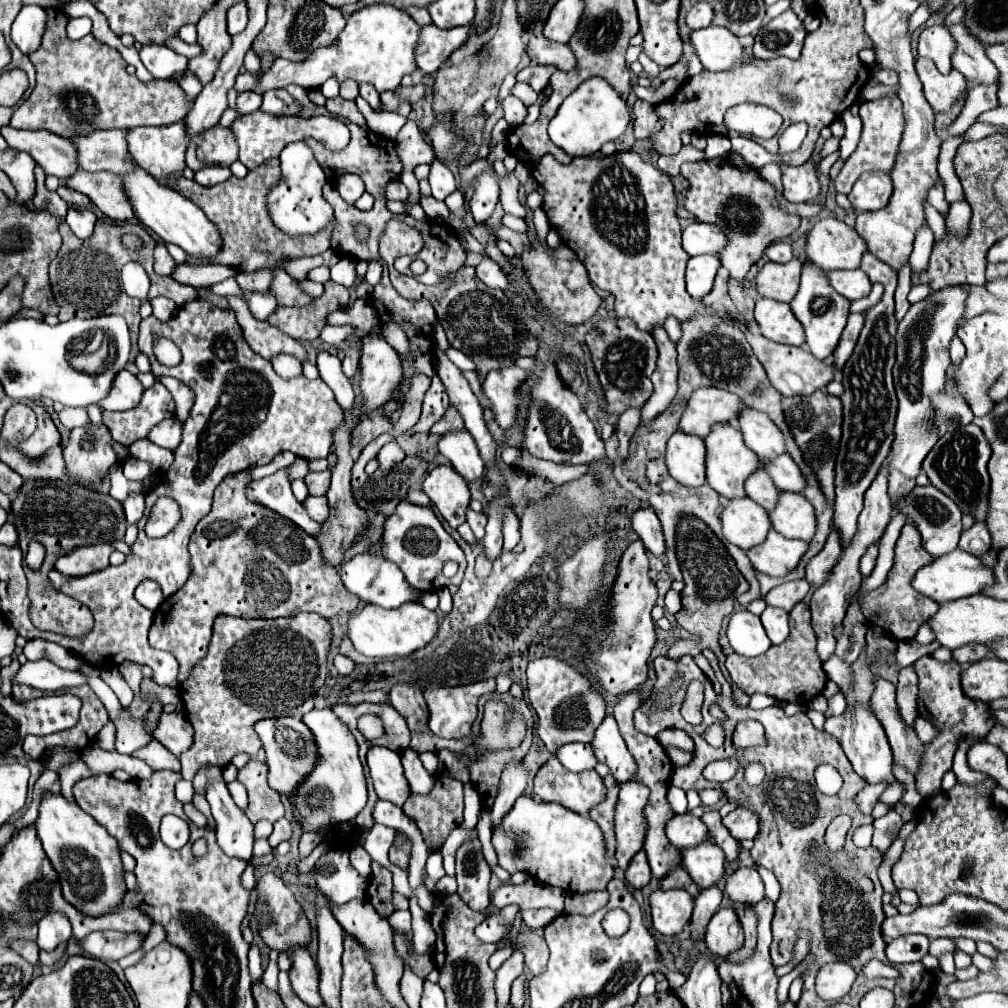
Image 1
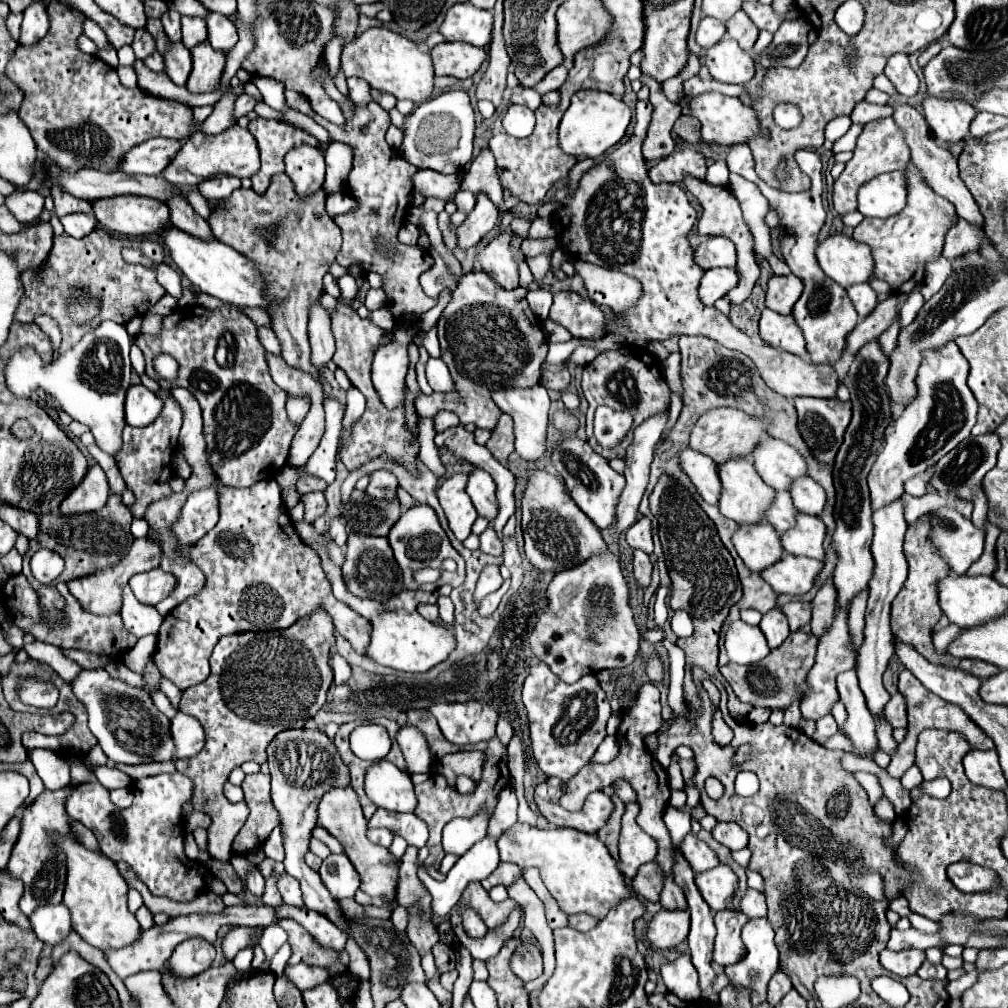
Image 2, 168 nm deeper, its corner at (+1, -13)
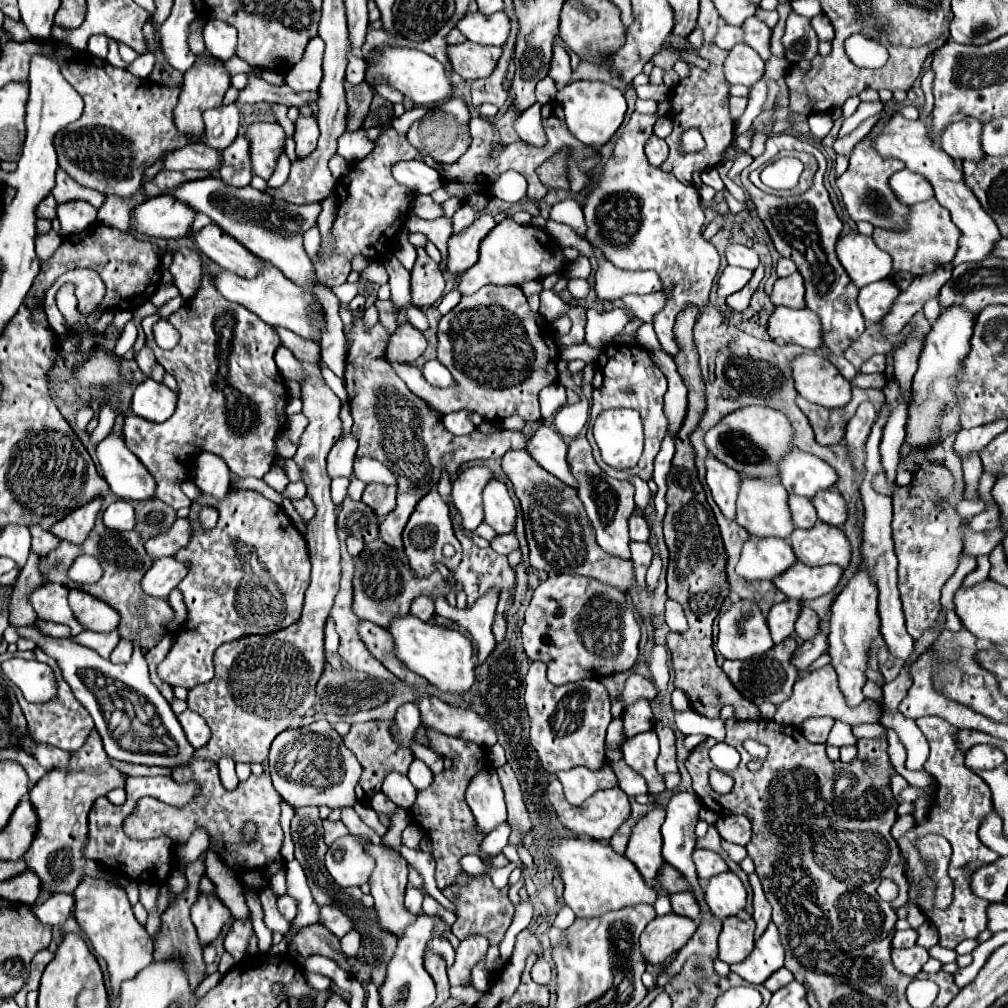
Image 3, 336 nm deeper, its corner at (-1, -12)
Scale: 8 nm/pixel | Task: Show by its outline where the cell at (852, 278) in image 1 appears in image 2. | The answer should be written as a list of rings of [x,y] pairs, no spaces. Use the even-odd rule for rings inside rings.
[[[868,282],[854,284],[854,286],[846,288],[846,292],[848,292],[848,298],[852,300],[856,312],[860,314],[860,318],[868,316],[870,310],[874,310],[874,306],[876,306],[876,292],[870,288]]]

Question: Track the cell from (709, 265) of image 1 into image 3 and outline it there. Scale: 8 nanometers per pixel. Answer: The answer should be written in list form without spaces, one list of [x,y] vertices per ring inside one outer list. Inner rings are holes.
[[[728,265],[718,279],[718,297],[724,299],[724,297],[740,291],[750,281],[750,277],[752,277],[752,271]]]

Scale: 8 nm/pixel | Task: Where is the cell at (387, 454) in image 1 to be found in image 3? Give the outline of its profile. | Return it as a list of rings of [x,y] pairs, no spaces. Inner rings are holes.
[[[370,483],[364,489],[362,501],[378,515],[384,517],[396,507],[396,487],[394,485],[380,485],[380,483]]]

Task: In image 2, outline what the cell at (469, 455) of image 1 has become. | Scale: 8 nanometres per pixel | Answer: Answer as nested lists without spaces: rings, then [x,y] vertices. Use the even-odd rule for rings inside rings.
[[[482,468],[472,470],[470,476],[468,476],[466,492],[468,492],[472,504],[476,506],[478,514],[492,522],[494,516],[496,516],[496,512],[498,512],[496,484],[494,484],[492,476],[490,476],[486,470],[482,470]]]

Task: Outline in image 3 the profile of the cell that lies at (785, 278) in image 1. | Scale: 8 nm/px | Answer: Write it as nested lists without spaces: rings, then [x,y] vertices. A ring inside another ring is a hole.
[[[792,273],[790,277],[778,279],[774,283],[774,291],[772,291],[772,303],[774,305],[784,305],[784,307],[792,307],[792,309],[802,309],[804,303],[804,281],[800,273]]]

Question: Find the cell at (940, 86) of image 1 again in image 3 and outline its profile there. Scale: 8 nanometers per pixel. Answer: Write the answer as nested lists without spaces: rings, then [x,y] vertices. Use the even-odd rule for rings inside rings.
[[[964,119],[958,123],[952,123],[950,127],[946,127],[938,139],[940,139],[940,147],[952,155],[952,159],[956,161],[980,161],[986,157],[984,149],[982,149],[982,141],[980,141],[980,133],[982,133],[982,123],[978,119]]]

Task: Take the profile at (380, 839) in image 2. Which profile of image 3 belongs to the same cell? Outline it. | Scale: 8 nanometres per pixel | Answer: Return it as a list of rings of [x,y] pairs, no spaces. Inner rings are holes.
[[[344,807],[344,809],[340,809],[342,811],[342,823],[348,827],[348,831],[350,833],[356,833],[356,835],[370,835],[370,839],[372,839],[372,843],[376,845],[382,844],[382,839],[370,829],[370,827],[366,827],[364,823],[362,823],[362,819],[358,817],[358,813],[352,809],[352,807]]]

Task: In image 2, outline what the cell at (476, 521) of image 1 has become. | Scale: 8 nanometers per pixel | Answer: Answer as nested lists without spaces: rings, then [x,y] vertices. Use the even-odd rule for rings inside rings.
[[[492,526],[486,528],[480,534],[480,550],[486,552],[486,554],[492,554],[492,556],[500,556],[502,554],[502,540],[496,536]]]

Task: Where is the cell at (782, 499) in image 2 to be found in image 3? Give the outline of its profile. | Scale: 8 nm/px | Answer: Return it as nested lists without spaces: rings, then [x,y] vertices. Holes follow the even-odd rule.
[[[790,495],[790,509],[792,509],[794,525],[800,527],[800,529],[814,527],[814,523],[818,521],[818,517],[816,517],[816,509],[814,509],[814,505],[812,505],[812,501],[810,501],[808,497]]]

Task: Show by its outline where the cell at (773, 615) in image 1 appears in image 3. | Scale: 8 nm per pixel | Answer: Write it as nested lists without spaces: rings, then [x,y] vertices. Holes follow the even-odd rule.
[[[786,599],[770,609],[768,627],[774,643],[782,643],[786,637],[794,633],[794,623],[800,615],[800,609],[802,609],[800,601],[794,601],[794,599]]]

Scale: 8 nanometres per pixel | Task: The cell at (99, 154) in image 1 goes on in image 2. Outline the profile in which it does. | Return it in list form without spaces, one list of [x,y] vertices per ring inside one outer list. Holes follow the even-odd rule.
[[[150,138],[142,144],[136,144],[122,156],[122,160],[118,162],[118,172],[124,172],[128,176],[136,176],[136,174],[158,176],[180,148],[182,142],[178,140]]]

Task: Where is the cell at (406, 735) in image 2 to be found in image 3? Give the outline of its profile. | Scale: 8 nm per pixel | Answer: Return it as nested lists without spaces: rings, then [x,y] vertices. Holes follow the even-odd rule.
[[[404,703],[398,707],[396,725],[398,725],[398,733],[394,733],[394,739],[408,749],[408,743],[414,741],[414,733],[420,727],[420,711],[416,703]]]

